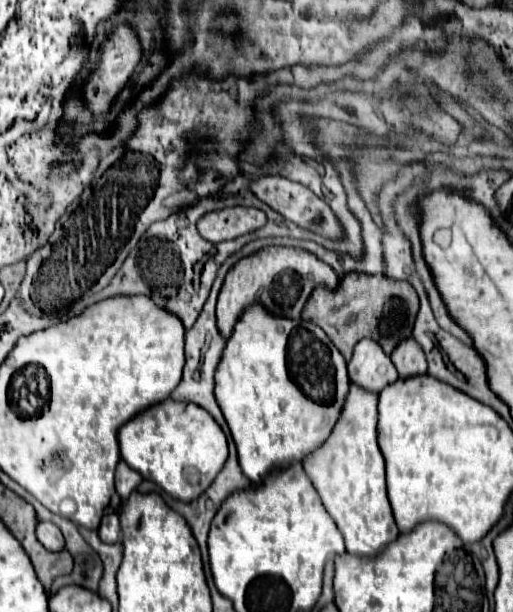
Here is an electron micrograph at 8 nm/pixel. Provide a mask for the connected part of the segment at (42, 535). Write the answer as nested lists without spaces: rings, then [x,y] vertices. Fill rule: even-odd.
[[[39,522],[37,524],[37,538],[47,550],[63,550],[65,548],[63,534],[57,526],[53,526],[53,522]]]

